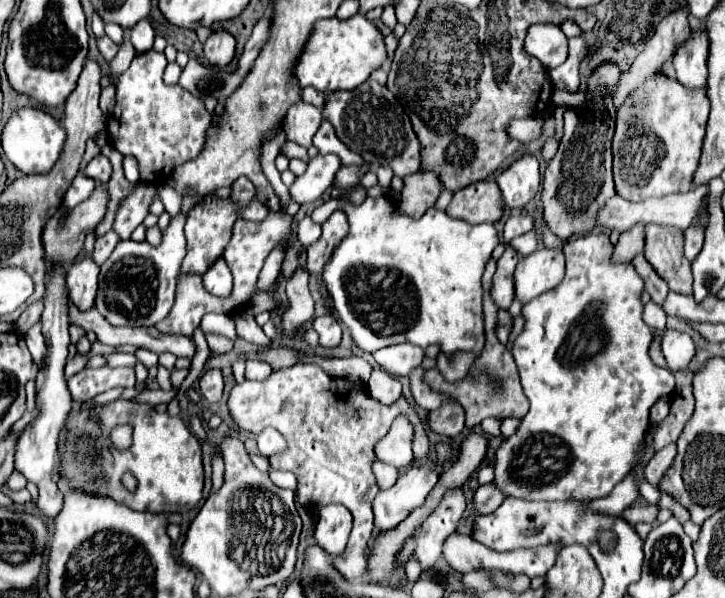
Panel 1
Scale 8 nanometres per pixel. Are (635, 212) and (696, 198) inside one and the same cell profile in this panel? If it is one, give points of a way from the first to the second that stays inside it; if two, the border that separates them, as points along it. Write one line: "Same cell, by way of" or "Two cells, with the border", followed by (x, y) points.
Same cell, by way of (666, 208)

